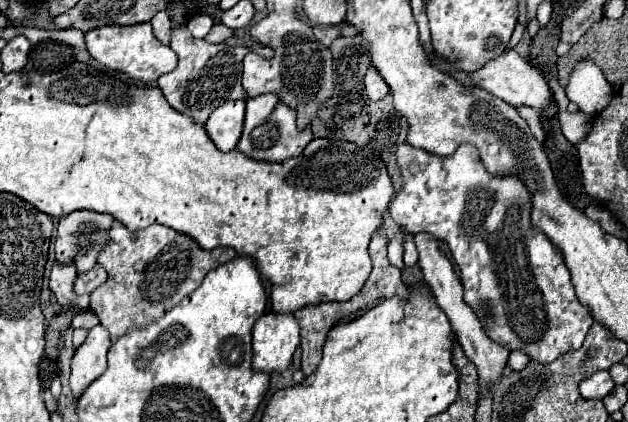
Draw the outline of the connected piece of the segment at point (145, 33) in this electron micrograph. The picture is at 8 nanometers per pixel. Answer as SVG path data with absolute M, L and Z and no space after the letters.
M149 22L133 24L133 26L119 26L119 24L113 24L113 26L99 26L99 28L93 28L93 30L85 32L85 46L87 46L87 52L89 52L97 62L101 62L103 66L109 66L109 68L113 68L113 70L125 72L125 74L129 74L131 78L141 80L141 82L157 80L161 74L167 74L167 72L175 70L175 66L177 66L177 56L175 56L175 52L173 52L169 46L163 46L163 44L155 38L153 28L151 28Z

